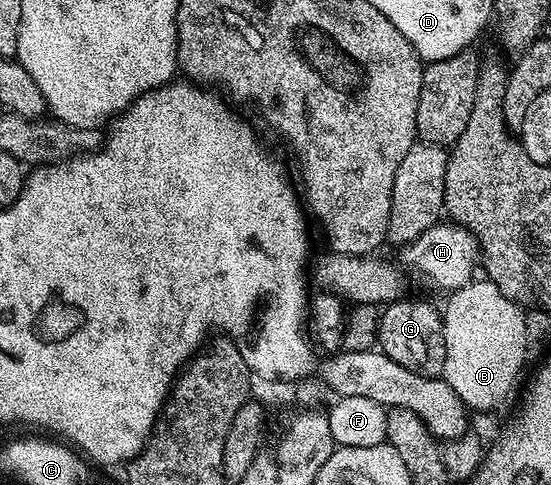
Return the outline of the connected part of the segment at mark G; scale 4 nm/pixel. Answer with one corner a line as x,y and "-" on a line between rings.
411,297
387,304
380,312
378,347
387,359
398,361
398,365
410,369
410,373
418,373
431,379
443,376
446,365
446,333
441,308
424,299

